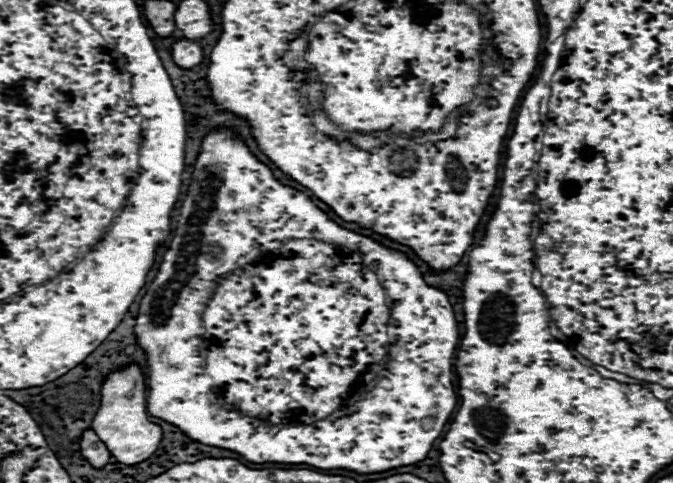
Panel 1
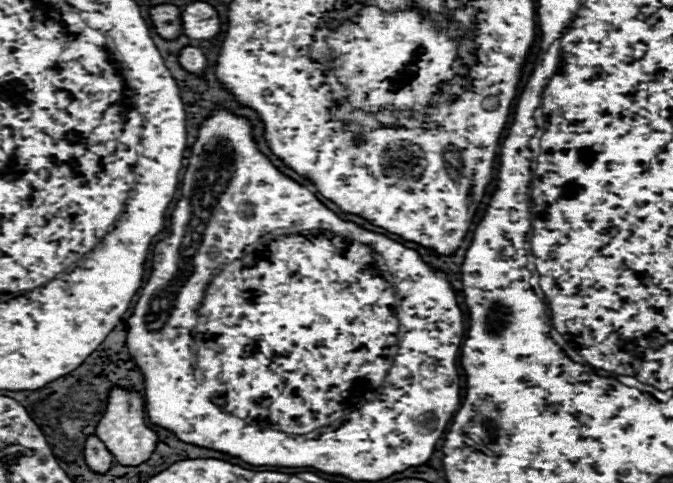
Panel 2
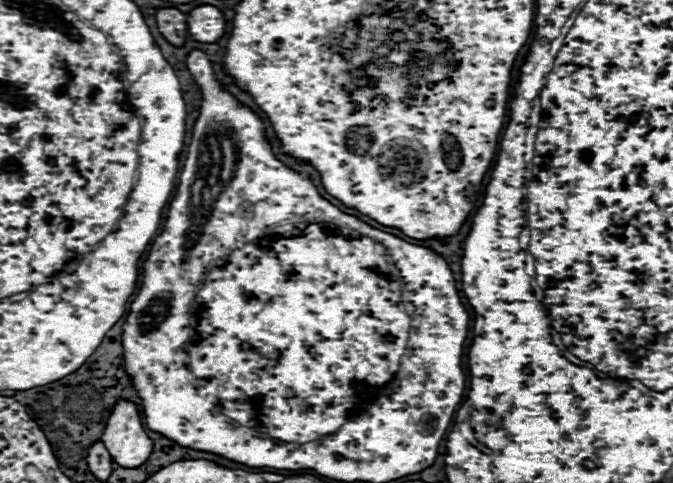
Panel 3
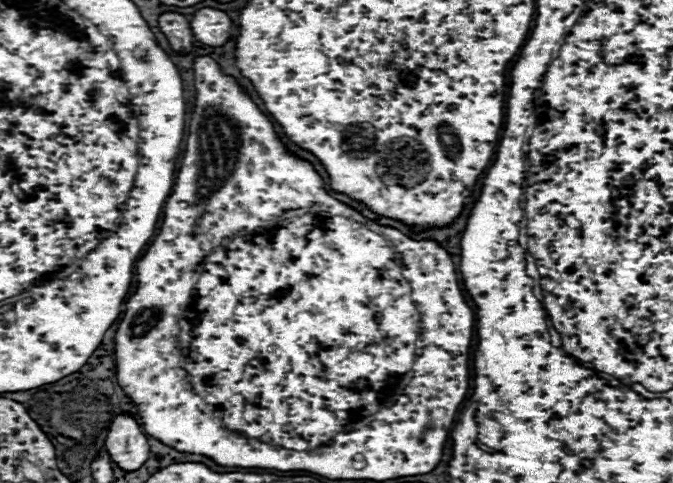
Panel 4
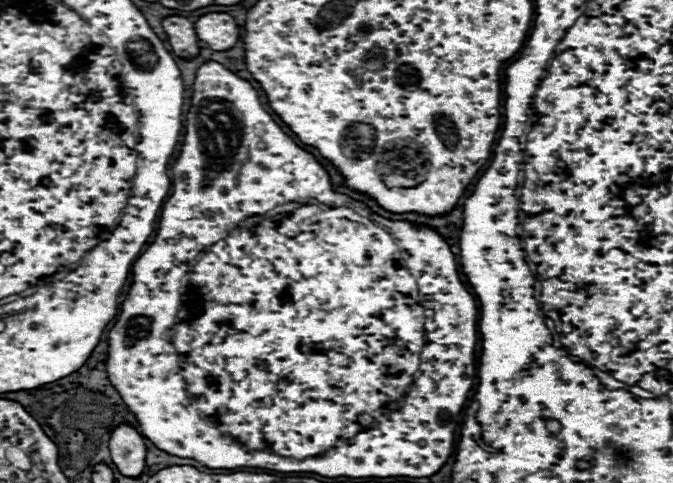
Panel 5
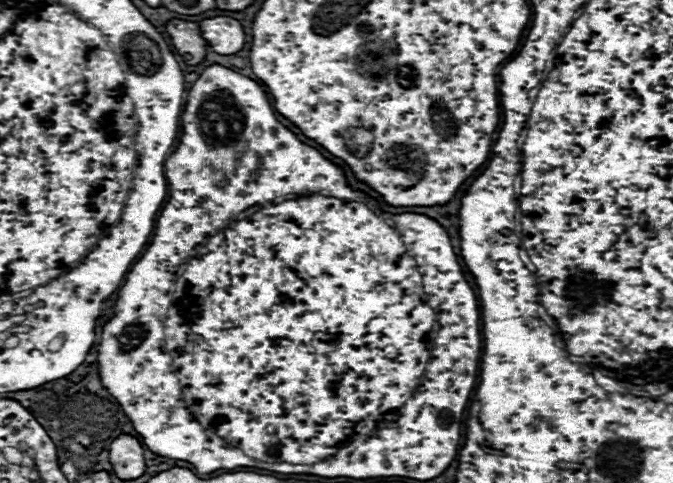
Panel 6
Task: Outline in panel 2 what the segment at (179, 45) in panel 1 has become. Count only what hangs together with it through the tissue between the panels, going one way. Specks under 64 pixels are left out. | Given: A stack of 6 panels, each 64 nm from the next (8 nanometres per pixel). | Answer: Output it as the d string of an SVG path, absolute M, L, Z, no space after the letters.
M186 46L182 52L180 52L180 64L184 70L196 74L196 76L204 76L206 72L206 66L208 66L208 60L204 56L204 52L200 48L194 48L194 46Z

